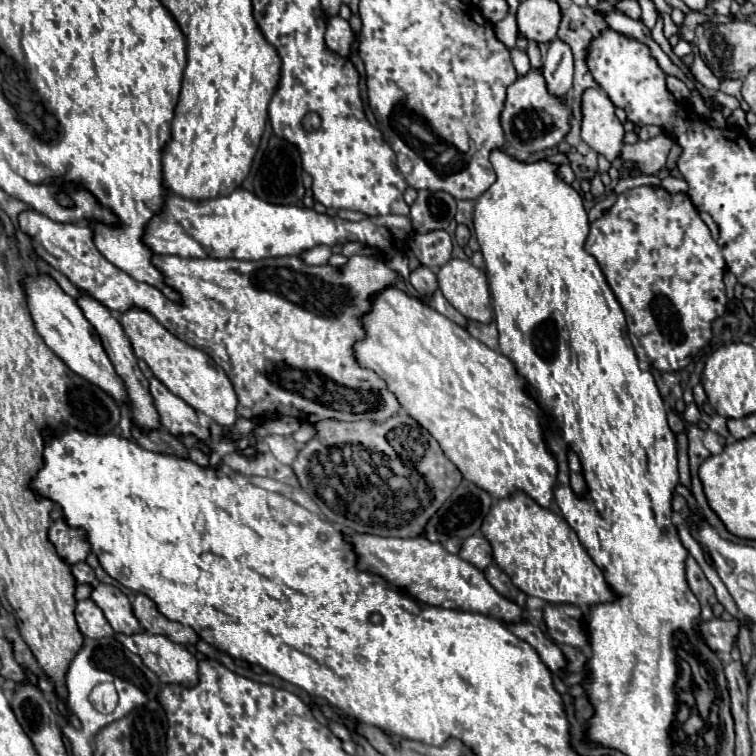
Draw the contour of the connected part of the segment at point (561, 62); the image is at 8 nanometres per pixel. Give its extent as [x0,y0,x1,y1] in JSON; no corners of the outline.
[542,39,574,97]

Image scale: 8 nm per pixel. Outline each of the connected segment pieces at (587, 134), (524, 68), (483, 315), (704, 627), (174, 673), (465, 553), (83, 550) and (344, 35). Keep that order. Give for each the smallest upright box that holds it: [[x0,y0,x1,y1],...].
[[580,89,624,161],[510,47,530,77],[436,259,492,323],[700,619,750,653],[116,635,198,687],[458,535,492,571],[48,519,90,565],[324,15,354,57]]

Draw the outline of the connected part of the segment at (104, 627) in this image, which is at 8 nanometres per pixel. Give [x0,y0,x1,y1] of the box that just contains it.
[76,599,114,639]

